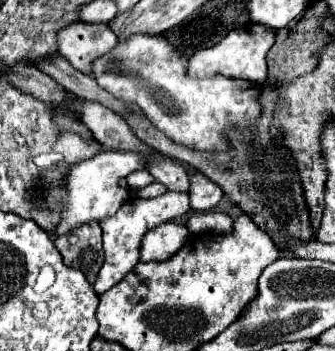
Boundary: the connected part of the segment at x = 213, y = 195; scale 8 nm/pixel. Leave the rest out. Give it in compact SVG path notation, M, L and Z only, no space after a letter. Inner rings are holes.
M198 173L190 177L190 205L194 211L210 211L222 199L222 195L222 189L206 175Z

